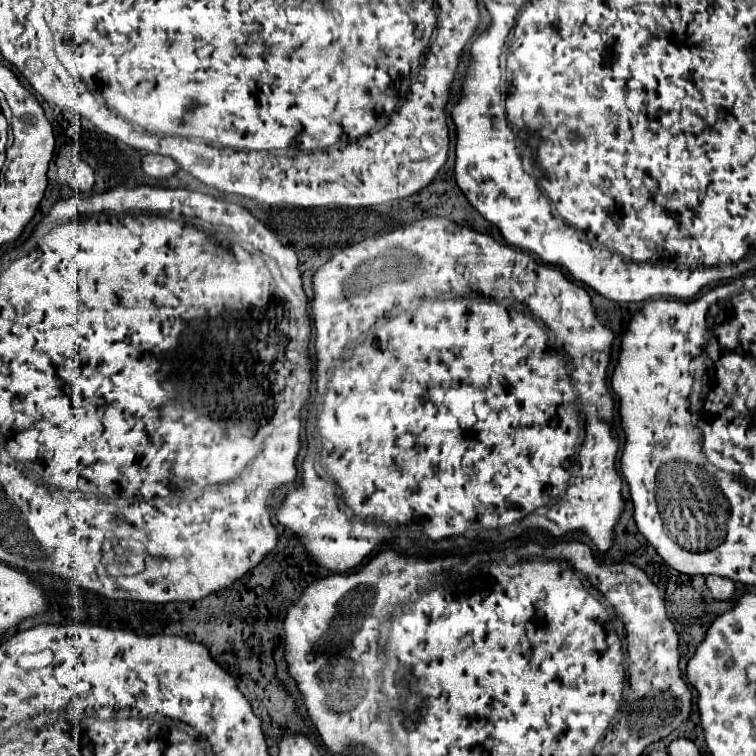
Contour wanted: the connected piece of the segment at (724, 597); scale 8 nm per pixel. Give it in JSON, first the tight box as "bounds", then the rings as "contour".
{"bounds":[707,577,735,601],"contour":[[[707,577],[707,587],[709,587],[713,599],[717,599],[717,601],[729,601],[735,591],[733,581],[727,581],[723,577]]]}

